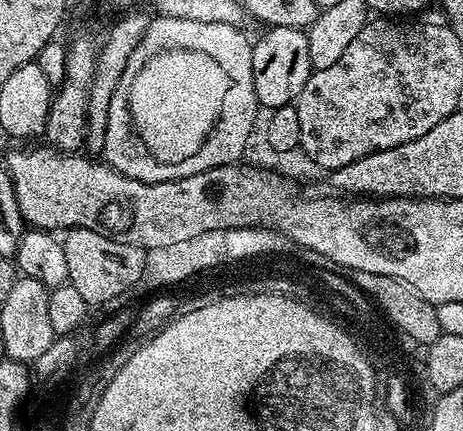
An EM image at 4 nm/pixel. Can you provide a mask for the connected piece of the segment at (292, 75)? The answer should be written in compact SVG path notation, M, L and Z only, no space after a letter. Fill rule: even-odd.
M269 27L263 33L260 40L251 44L256 102L267 109L295 104L298 93L302 93L302 85L306 85L313 72L307 34L285 27Z

